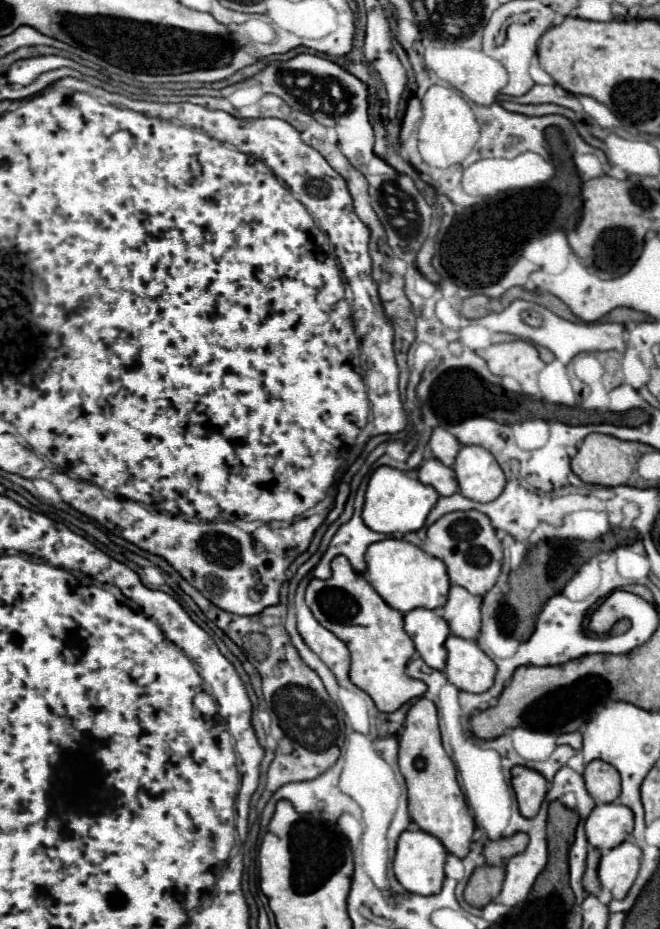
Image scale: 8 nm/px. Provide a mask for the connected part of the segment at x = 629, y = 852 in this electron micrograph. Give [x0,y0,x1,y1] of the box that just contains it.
[598,842,642,898]

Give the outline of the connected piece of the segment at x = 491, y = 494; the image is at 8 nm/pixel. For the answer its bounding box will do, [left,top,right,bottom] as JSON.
[454,446,506,502]

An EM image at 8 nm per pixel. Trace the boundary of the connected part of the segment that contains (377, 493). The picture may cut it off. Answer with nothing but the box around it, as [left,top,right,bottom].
[362,466,438,534]

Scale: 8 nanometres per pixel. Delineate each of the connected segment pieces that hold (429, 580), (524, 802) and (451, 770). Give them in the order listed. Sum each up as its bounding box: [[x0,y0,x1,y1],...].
[[366,538,450,614],[512,766,548,818],[398,698,476,858]]

